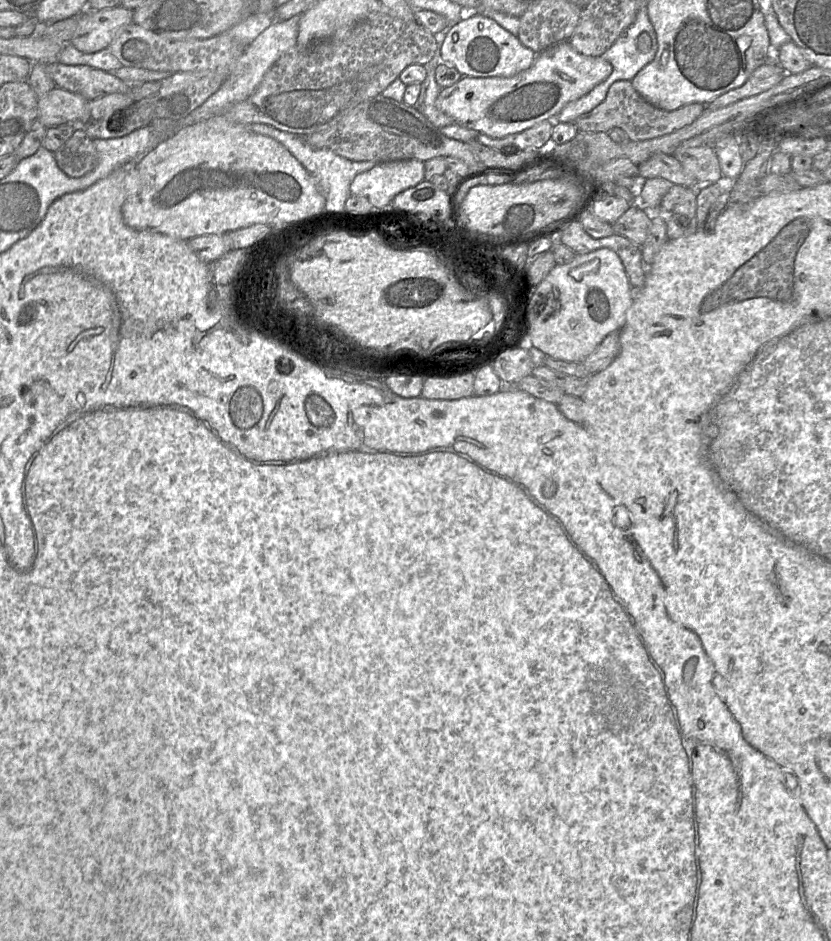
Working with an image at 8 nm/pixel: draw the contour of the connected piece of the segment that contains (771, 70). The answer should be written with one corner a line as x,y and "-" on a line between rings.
765,63
755,69
742,86
720,95
709,104
703,105
709,109
719,109
744,98
758,95
777,85
785,74
786,72
779,64

